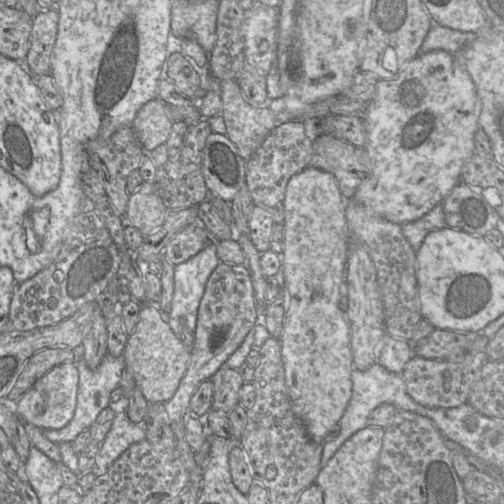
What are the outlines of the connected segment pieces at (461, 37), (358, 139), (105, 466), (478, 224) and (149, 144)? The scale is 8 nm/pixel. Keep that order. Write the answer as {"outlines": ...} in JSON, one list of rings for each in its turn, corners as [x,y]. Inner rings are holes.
{"outlines":[[[[431,19],[431,28],[423,40],[420,53],[434,50],[456,53],[468,45],[474,39],[474,35],[441,26]]],[[[328,116],[318,121],[319,133],[347,141],[355,147],[364,147],[367,141],[363,117]]],[[[117,411],[110,431],[100,446],[93,472],[105,474],[112,464],[134,443],[146,439],[147,426],[144,420],[133,423],[126,411]]],[[[459,182],[442,202],[447,227],[484,236],[501,225],[497,210],[480,191]]],[[[159,98],[150,100],[138,111],[132,129],[145,153],[166,143],[174,122],[170,118],[170,106]]]]}

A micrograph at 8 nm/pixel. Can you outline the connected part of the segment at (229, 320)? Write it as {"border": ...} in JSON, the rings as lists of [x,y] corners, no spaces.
{"border":[[[220,262],[211,273],[200,302],[195,343],[185,375],[174,396],[166,402],[150,403],[148,416],[171,425],[180,419],[188,419],[190,400],[202,382],[212,379],[214,374],[242,344],[249,331],[258,322],[251,277],[244,265]]]}

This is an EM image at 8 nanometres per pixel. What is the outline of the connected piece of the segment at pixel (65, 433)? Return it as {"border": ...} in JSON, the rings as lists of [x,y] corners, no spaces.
{"border":[[[107,353],[101,364],[94,370],[91,370],[87,366],[84,359],[79,359],[76,363],[76,367],[79,373],[79,383],[77,404],[73,418],[63,428],[44,430],[45,437],[56,444],[60,444],[62,442],[72,442],[79,433],[89,429],[96,421],[100,412],[110,405],[111,392],[120,385],[122,371],[125,368],[125,359],[123,355],[113,357]]]}

